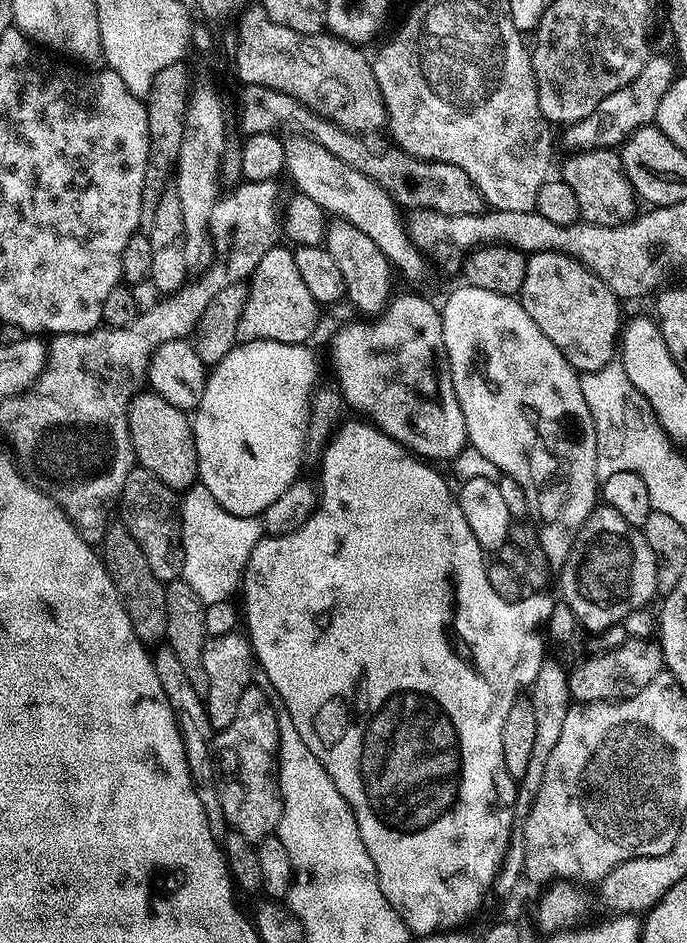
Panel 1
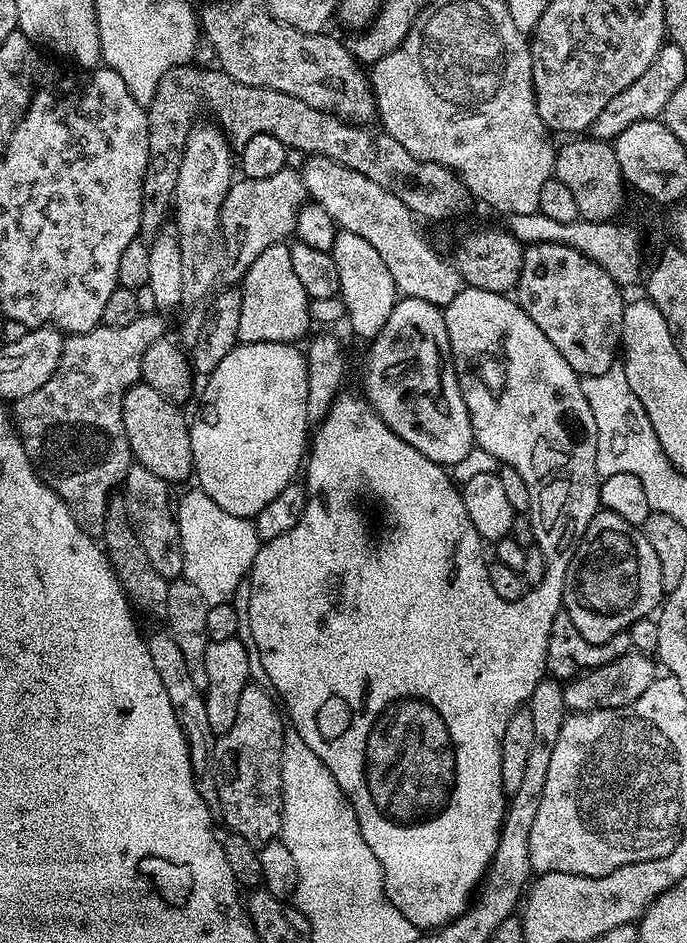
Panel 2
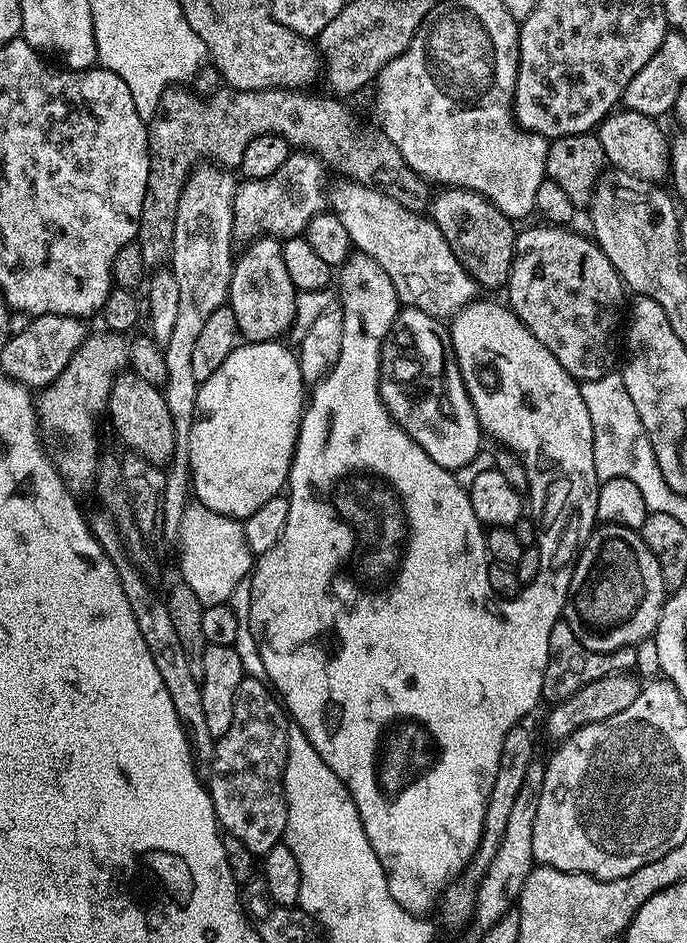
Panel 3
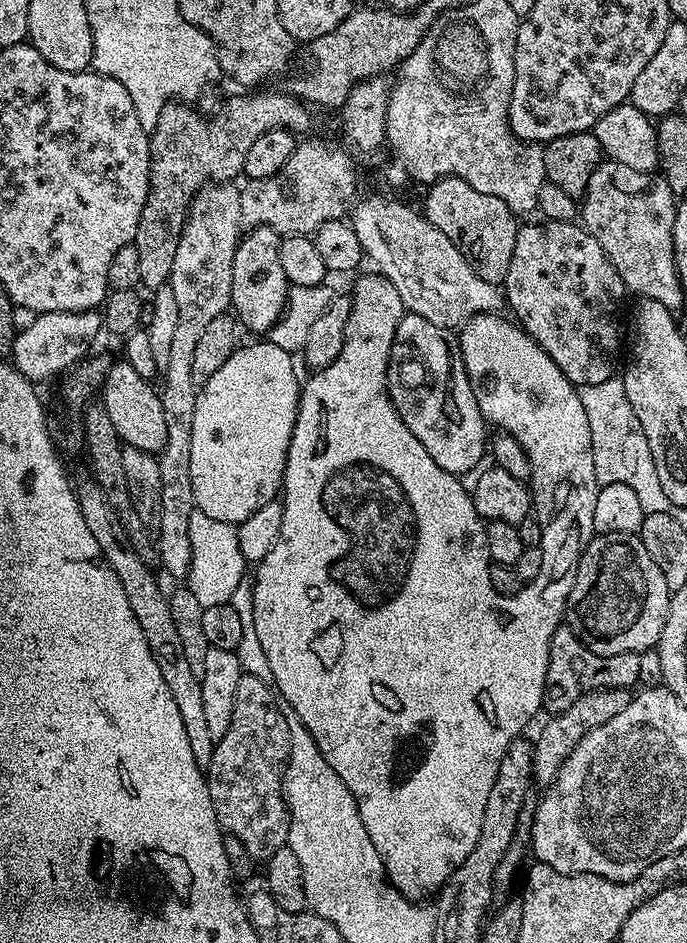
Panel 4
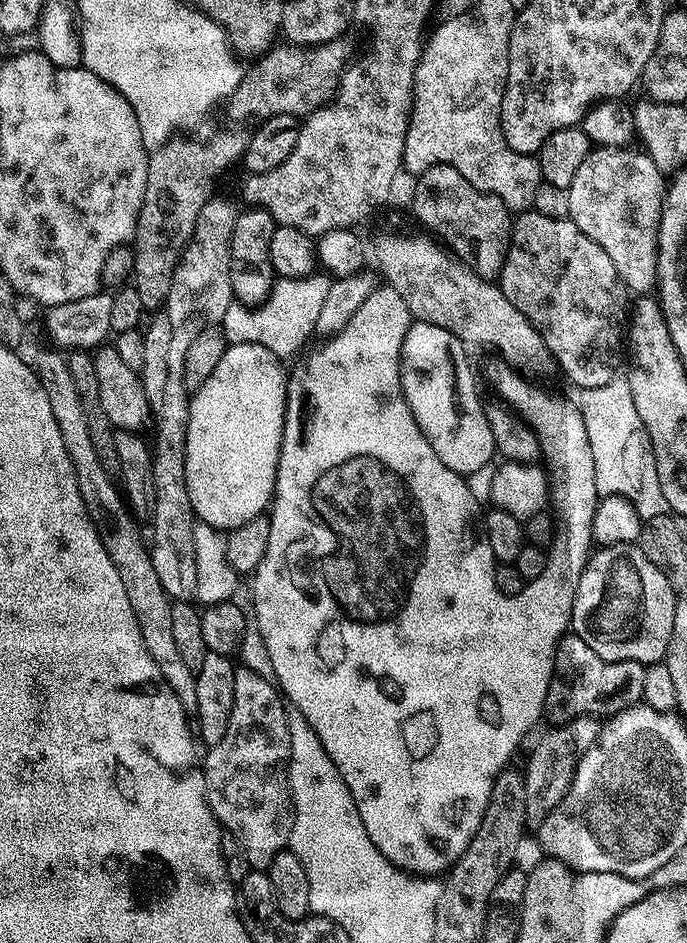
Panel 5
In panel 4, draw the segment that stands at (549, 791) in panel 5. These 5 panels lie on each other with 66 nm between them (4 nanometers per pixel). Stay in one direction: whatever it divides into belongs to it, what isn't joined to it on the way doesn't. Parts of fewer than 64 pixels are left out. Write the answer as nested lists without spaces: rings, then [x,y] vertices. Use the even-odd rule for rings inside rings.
[[[598,688],[595,692],[587,692],[574,706],[568,710],[562,710],[551,717],[552,720],[540,732],[540,737],[534,740],[533,750],[533,777],[535,783],[543,786],[551,785],[552,779],[558,774],[562,762],[572,753],[574,746],[589,732],[602,722],[610,722],[610,718],[615,718],[626,710],[626,706],[632,701],[633,693],[625,688]]]

